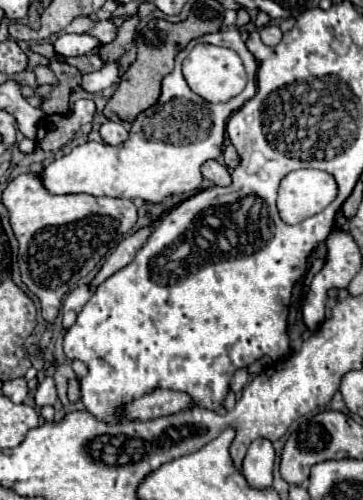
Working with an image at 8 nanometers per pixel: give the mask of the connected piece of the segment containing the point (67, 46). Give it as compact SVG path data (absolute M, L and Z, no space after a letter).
M60 35L54 41L54 51L62 57L78 57L88 55L96 45L100 45L100 41L90 35Z

